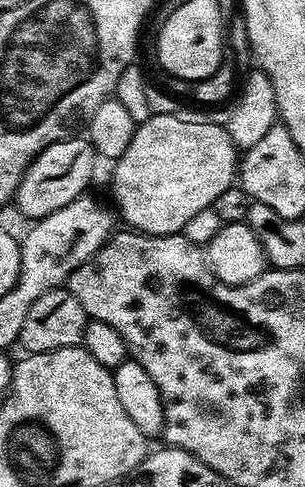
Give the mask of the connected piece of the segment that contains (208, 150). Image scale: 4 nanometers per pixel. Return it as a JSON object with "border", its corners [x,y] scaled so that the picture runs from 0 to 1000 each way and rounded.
{"border":[[[508,230],[443,263],[420,310],[370,333],[367,421],[430,472],[498,483],[593,478],[630,441],[679,435],[705,409],[757,388],[784,339],[784,308],[770,306],[738,255],[607,248],[570,232]]]}

